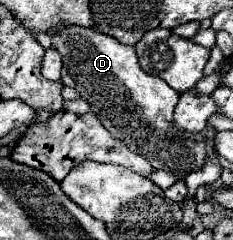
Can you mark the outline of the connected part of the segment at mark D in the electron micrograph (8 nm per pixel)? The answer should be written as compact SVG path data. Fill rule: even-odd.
M59 27L51 37L63 57L61 83L75 89L91 105L91 111L115 139L149 159L155 169L173 173L181 181L203 167L207 157L207 137L181 131L173 125L179 93L161 77L149 75L139 67L135 47L121 45L109 35L85 27Z

